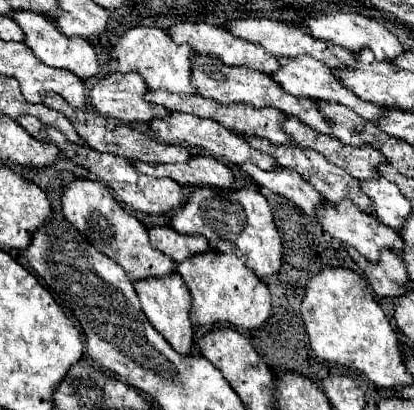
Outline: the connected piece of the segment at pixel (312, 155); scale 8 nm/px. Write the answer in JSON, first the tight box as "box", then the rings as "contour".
{"box":[239,133,373,213],"contour":[[[239,133],[239,135],[243,135],[243,137],[247,137],[249,139],[249,145],[251,147],[257,147],[257,149],[261,149],[261,151],[265,151],[267,155],[271,155],[273,159],[277,159],[277,163],[279,165],[285,165],[285,167],[291,167],[293,171],[297,171],[307,183],[311,183],[327,201],[341,201],[343,197],[349,197],[361,211],[365,211],[365,213],[371,213],[373,211],[373,205],[369,203],[369,197],[365,197],[365,193],[359,189],[359,185],[357,185],[357,179],[353,179],[343,167],[337,167],[337,165],[331,165],[329,161],[325,161],[325,157],[321,155],[321,153],[317,153],[317,151],[313,151],[313,149],[295,149],[295,147],[291,147],[291,145],[275,145],[275,143],[269,143],[267,139],[259,139],[259,137],[255,137],[255,135],[251,135],[251,133]]]}

